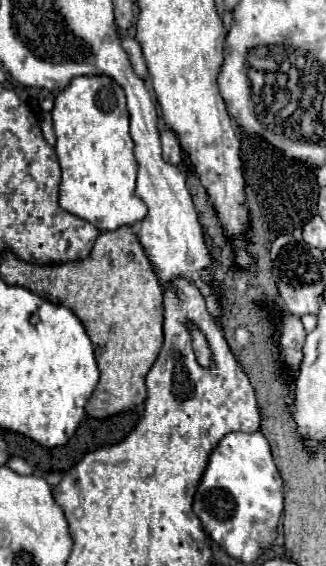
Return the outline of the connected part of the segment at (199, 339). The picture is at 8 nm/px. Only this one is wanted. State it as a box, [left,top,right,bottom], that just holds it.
[192,328,212,366]

